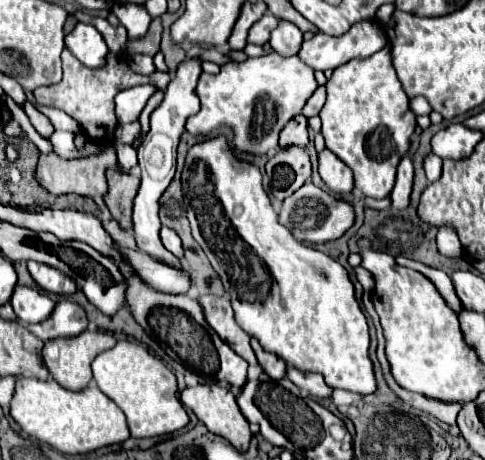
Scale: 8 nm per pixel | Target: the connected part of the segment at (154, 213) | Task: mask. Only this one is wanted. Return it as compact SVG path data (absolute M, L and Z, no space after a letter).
M188 58L184 62L178 64L176 76L172 78L172 82L166 88L166 96L162 100L162 104L150 114L150 130L148 134L142 138L140 146L138 146L138 164L142 170L142 182L140 182L140 190L138 196L134 198L134 214L132 214L132 222L134 222L134 238L136 244L142 252L148 252L150 256L158 258L160 262L184 270L182 262L164 248L158 232L160 232L160 218L158 218L158 198L162 196L162 192L166 190L166 186L170 184L170 180L174 178L176 172L176 146L180 140L180 134L184 132L184 124L186 118L190 114L196 114L200 110L200 100L194 94L194 88L198 84L198 78L202 74L200 68L202 60L200 58Z

